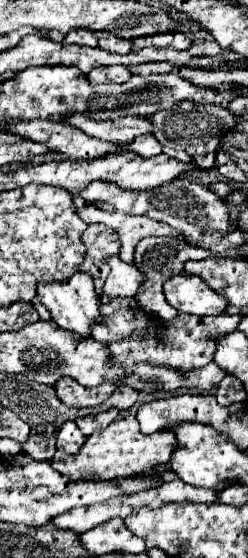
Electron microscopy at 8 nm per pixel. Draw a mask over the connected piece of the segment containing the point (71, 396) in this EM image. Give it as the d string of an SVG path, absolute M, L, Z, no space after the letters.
M60 378L60 380L54 384L56 396L58 396L66 406L72 406L72 408L98 406L98 404L106 402L116 388L118 388L118 384L114 384L114 382L102 382L100 386L86 388L86 386L80 386L78 382L74 382L74 378Z

